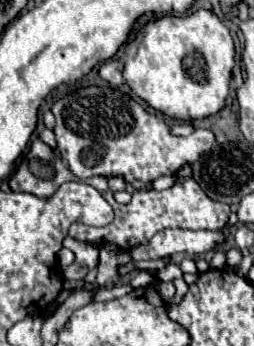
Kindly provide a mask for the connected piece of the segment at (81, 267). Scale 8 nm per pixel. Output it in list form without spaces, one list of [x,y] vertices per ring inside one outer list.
[[[66,237],[63,246],[68,247],[76,255],[76,261],[68,269],[64,269],[66,279],[82,279],[90,269],[98,265],[98,247],[94,243],[84,243],[84,241]]]

